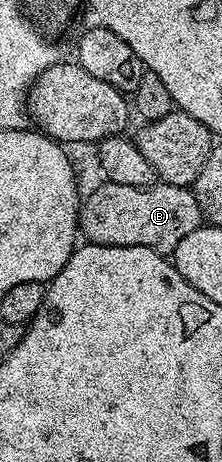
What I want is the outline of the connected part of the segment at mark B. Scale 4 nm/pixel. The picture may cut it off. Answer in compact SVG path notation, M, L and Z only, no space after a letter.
M108 180L102 183L90 194L84 195L77 212L77 228L86 243L94 246L142 246L151 248L157 254L169 256L172 255L175 244L183 240L183 236L195 232L195 228L203 225L199 200L195 200L190 187L172 186L162 181L148 188L131 188L127 184L115 184Z

